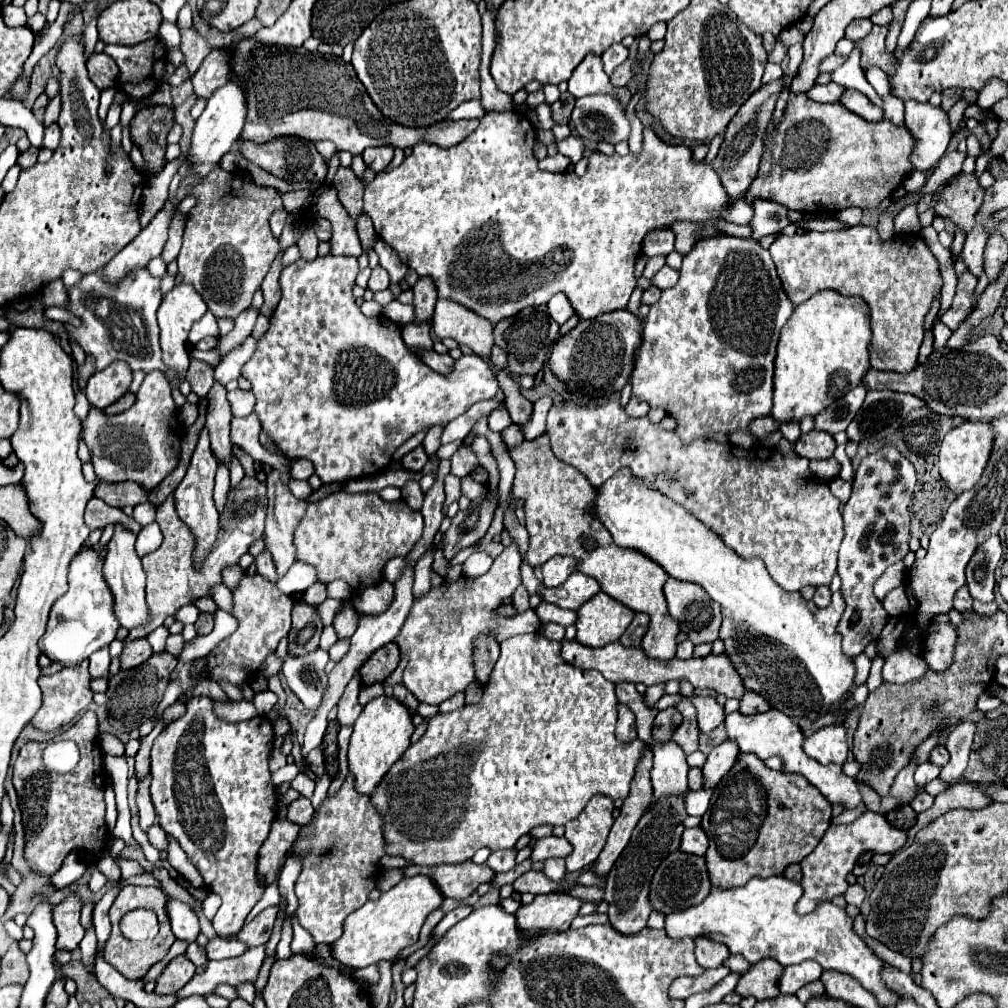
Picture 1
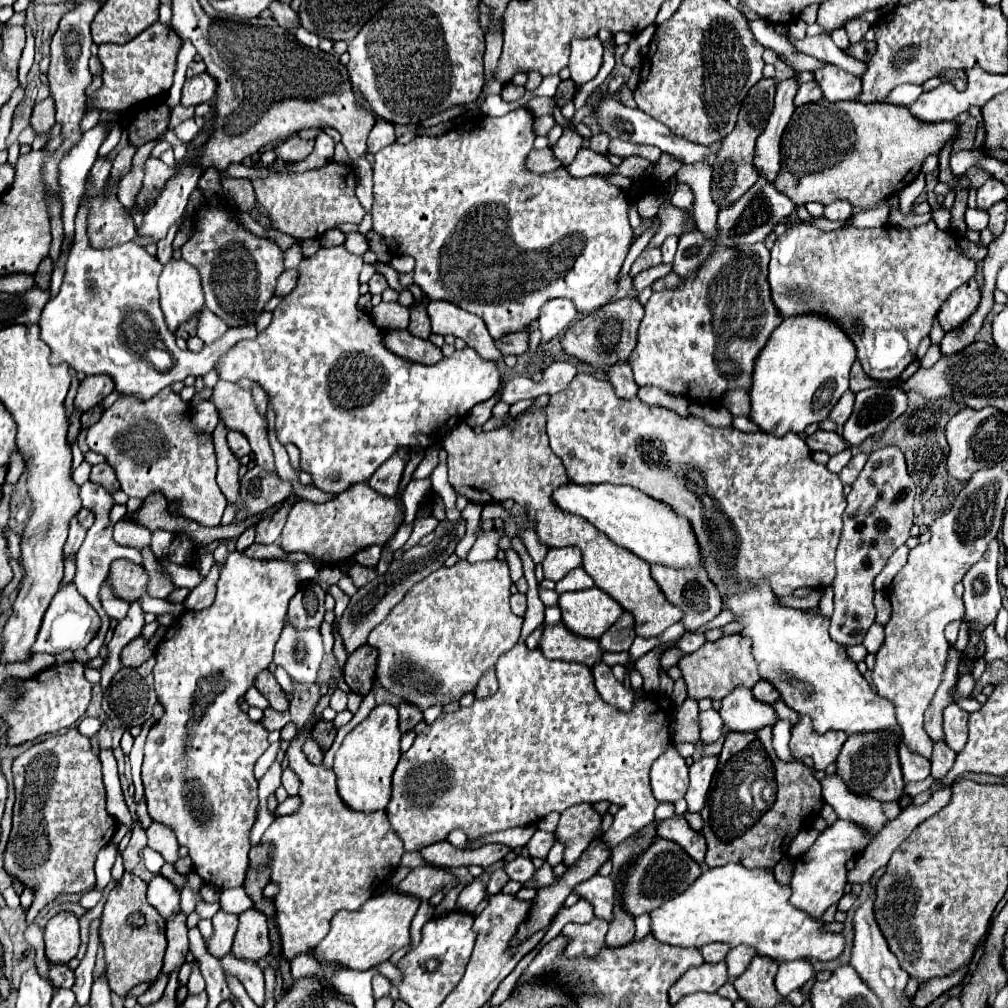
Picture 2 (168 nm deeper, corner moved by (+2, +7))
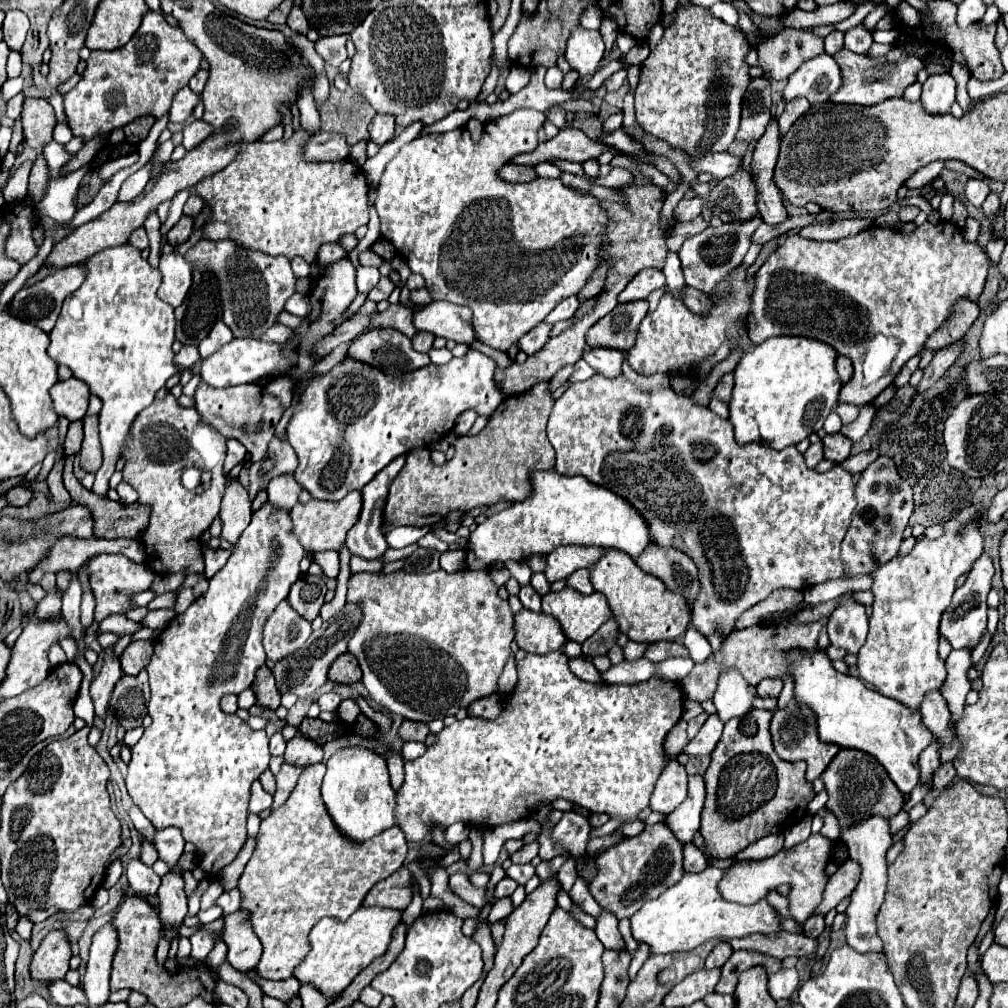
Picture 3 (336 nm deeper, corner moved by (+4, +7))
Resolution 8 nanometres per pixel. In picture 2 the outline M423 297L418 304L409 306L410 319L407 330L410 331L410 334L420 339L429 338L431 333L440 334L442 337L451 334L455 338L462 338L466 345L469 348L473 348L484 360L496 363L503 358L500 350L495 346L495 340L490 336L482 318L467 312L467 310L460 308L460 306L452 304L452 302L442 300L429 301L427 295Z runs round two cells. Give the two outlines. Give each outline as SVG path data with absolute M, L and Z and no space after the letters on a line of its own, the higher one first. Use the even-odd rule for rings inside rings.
M427 295L423 296L418 304L409 306L409 326L407 330L417 338L427 339L431 334L431 320L428 317L427 304L429 298Z
M431 300L427 304L428 317L431 320L431 333L462 338L469 348L484 360L498 362L502 354L495 346L482 318L442 300Z

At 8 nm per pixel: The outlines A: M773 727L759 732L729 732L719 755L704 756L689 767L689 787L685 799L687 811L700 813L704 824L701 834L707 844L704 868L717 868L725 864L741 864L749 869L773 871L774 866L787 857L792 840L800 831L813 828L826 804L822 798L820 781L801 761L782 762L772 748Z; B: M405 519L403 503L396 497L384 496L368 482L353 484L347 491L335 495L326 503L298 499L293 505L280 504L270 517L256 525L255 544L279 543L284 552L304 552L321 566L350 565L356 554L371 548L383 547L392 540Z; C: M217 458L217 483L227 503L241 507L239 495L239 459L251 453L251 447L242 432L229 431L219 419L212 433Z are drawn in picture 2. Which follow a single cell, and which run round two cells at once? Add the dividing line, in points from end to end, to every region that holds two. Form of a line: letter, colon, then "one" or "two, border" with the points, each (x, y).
A: two, border (719, 755), (710, 787), (699, 812)
B: two, border (291, 505), (278, 536), (278, 542)
C: two, border (229, 431), (226, 434), (227, 446), (239, 458)

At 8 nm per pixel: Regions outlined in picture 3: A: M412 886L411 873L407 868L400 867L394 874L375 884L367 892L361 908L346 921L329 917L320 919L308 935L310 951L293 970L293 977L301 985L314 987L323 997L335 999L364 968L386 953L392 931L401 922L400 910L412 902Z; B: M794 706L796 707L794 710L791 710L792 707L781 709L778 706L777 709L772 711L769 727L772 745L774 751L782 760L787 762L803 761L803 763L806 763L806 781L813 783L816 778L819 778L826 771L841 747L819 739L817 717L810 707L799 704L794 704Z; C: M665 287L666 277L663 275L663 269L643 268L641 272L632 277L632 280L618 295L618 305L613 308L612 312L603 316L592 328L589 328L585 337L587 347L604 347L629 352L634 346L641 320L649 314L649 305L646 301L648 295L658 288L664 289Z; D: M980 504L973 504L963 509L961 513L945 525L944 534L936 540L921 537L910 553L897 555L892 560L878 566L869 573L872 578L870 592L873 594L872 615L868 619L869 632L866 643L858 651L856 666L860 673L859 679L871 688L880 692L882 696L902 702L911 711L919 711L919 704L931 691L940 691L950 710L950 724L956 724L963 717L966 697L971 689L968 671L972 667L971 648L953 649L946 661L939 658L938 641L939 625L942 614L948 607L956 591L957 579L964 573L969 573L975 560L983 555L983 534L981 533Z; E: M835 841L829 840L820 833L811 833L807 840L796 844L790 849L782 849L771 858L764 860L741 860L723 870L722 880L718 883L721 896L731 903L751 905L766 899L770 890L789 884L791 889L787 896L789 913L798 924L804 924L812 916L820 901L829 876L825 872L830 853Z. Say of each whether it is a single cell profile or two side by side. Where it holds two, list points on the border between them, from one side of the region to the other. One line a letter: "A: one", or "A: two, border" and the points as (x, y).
A: two, border (362, 906), (377, 905), (399, 910)
B: one
C: two, border (645, 299), (631, 301), (618, 303)
D: two, border (945, 661), (946, 675), (939, 690)
E: one

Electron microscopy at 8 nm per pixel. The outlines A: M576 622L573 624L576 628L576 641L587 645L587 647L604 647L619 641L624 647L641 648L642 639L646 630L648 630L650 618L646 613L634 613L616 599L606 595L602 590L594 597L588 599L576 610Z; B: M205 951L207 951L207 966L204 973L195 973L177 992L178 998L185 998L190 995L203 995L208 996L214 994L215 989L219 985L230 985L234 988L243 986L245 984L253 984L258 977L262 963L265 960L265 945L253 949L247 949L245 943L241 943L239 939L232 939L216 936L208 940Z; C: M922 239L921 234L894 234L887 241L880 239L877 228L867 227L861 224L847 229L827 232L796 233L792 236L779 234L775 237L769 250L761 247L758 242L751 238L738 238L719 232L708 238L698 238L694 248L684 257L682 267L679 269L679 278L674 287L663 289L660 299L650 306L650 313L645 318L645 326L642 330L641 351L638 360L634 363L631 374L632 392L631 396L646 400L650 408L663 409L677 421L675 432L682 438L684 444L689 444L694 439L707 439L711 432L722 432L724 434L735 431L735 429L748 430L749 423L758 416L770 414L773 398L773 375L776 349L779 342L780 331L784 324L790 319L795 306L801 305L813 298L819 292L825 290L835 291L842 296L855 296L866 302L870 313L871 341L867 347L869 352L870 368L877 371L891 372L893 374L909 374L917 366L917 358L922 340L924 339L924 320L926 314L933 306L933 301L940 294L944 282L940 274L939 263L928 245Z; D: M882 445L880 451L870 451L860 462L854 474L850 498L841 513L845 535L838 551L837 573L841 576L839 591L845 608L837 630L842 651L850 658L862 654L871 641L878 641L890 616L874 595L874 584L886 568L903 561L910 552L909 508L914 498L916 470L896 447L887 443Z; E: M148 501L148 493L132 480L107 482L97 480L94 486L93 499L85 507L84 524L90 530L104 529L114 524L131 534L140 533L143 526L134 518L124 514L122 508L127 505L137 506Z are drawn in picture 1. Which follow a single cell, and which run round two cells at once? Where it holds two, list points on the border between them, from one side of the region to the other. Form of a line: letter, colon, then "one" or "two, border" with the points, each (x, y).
A: two, border (635, 614), (619, 636), (619, 640)
B: two, border (247, 950), (231, 957), (210, 959), (208, 961)
C: two, border (769, 250), (768, 252), (774, 263), (776, 274), (781, 282), (781, 289), (794, 306)
D: one
E: two, border (93, 498), (100, 498), (111, 506), (121, 509)

